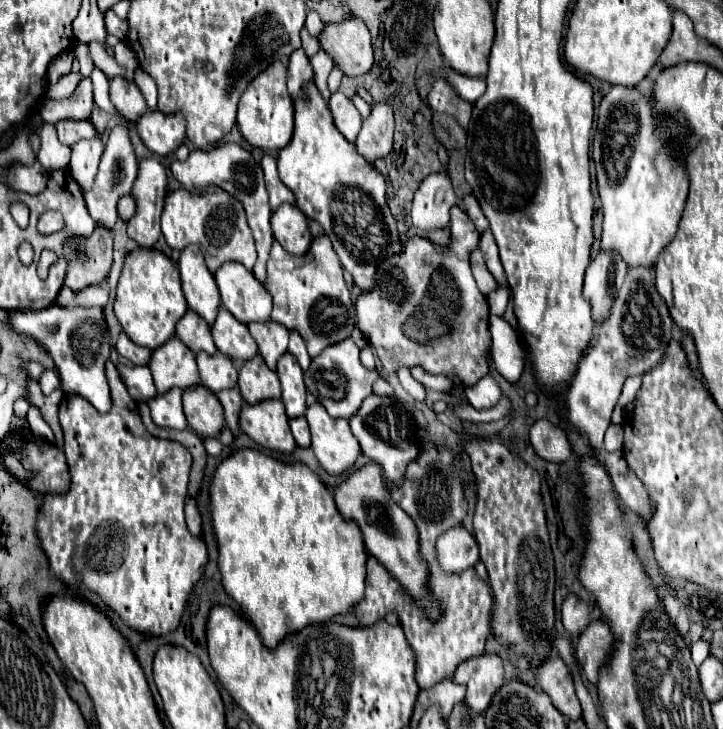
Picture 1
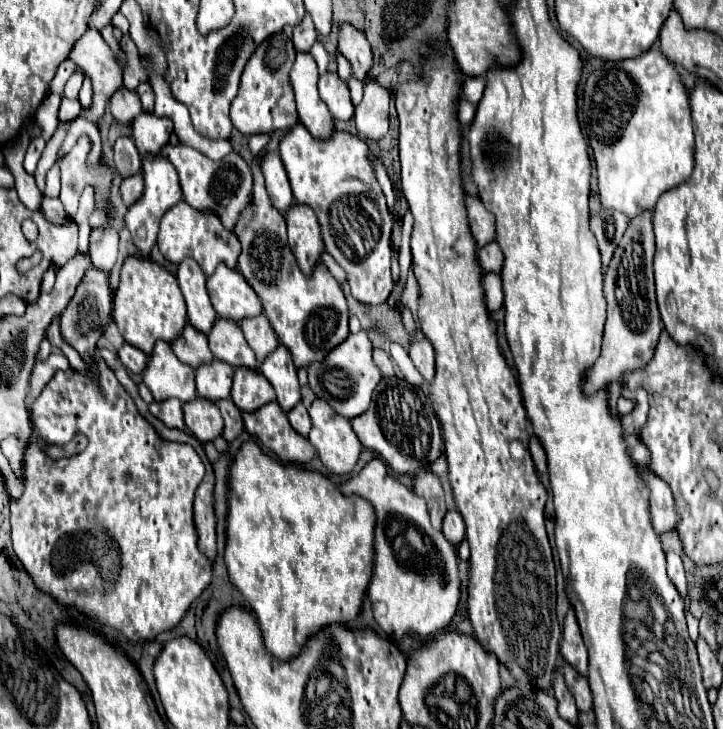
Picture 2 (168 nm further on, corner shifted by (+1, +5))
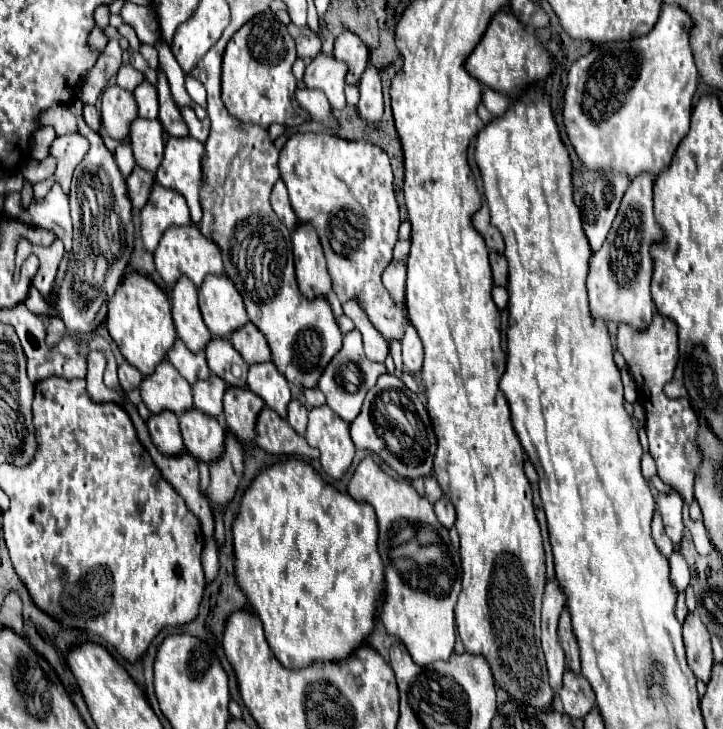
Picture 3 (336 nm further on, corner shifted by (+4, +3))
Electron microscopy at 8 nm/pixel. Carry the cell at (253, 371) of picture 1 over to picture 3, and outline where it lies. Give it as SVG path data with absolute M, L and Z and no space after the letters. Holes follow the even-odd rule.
M230 386L224 394L224 420L242 444L254 440L254 422L264 408L264 400L252 390Z

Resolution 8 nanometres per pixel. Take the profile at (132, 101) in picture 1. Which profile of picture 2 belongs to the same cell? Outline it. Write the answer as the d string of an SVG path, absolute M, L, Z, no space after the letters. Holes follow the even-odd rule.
M119 88L111 98L109 98L109 110L115 118L117 124L131 124L135 116L139 116L143 112L141 104L139 104L139 96L135 96L133 90L127 88Z

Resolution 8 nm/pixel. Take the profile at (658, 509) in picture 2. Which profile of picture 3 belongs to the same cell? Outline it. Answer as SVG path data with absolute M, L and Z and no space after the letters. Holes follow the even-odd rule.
M676 492L660 494L656 500L656 506L662 516L666 536L674 544L678 544L682 538L682 530L684 530L684 500Z

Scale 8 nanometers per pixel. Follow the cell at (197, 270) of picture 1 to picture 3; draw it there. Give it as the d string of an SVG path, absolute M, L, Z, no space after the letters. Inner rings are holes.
M178 278L172 288L172 318L178 338L184 340L192 352L204 350L212 334L208 326L204 326L204 318L200 318L198 288L194 282L188 282L188 278Z

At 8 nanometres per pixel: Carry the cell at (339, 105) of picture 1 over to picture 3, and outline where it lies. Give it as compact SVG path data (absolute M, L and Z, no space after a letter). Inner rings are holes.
M320 52L306 66L304 84L306 88L322 90L334 110L344 110L346 108L346 96L344 96L346 70L348 68L344 62L338 62L334 56L326 56Z

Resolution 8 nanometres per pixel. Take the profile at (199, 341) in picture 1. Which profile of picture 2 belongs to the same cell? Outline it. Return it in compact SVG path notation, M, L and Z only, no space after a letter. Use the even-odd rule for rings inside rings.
M189 324L183 328L183 334L171 342L171 348L173 348L175 356L183 364L189 364L191 368L209 364L213 360L213 354L207 344L207 336L193 332L193 328Z

